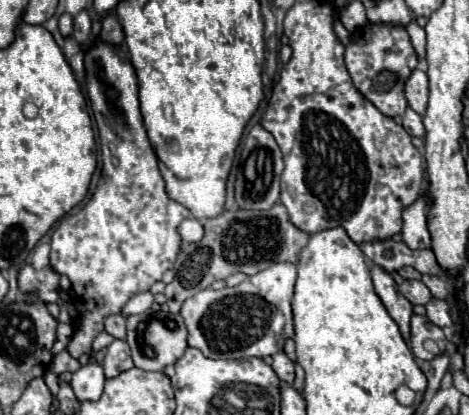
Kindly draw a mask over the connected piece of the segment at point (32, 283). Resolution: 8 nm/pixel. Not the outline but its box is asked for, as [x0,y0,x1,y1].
[18,265,61,303]

